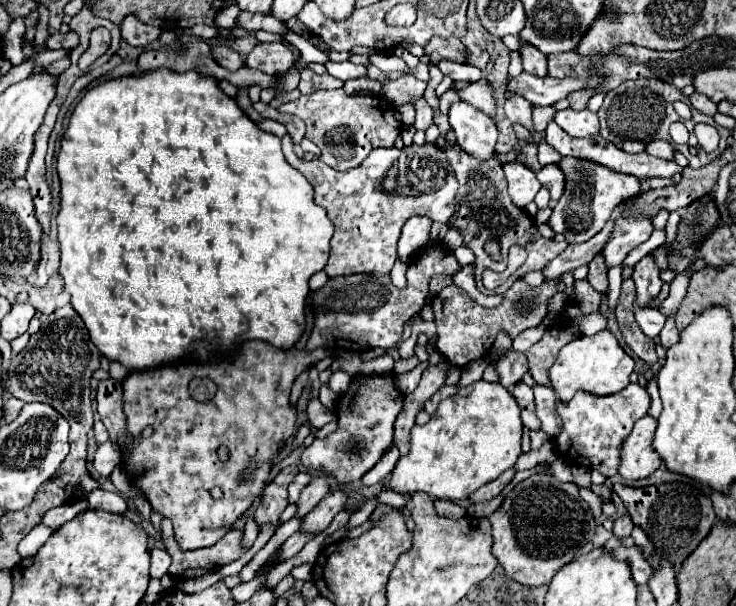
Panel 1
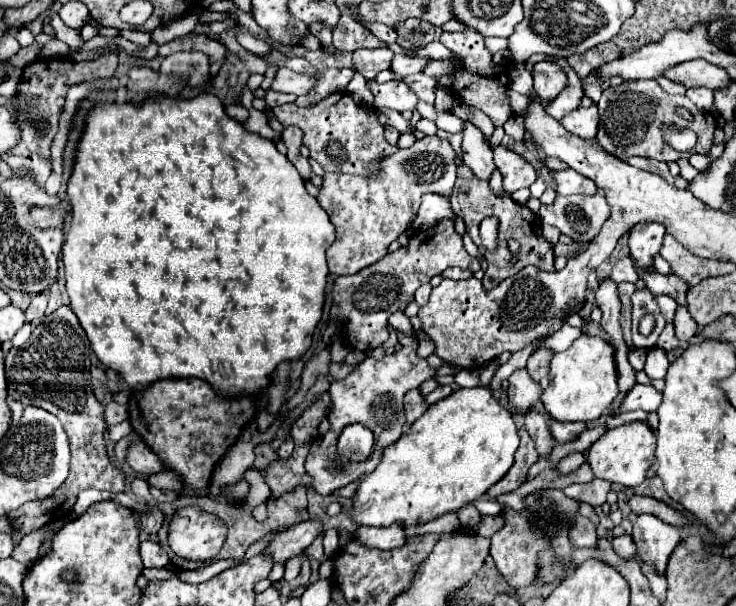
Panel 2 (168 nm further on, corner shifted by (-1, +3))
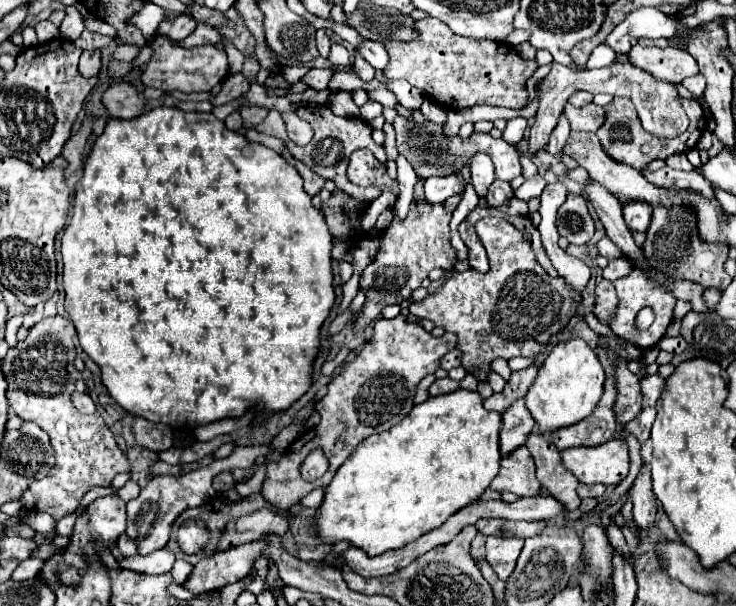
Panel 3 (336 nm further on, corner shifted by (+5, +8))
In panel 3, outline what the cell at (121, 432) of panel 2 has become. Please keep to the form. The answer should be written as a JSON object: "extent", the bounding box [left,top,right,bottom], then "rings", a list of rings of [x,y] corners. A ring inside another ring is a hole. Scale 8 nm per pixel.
{"extent":[71,391,96,414],"rings":[[[77,391],[71,394],[71,400],[74,406],[80,411],[82,414],[93,414],[96,411],[96,403],[92,400],[92,398],[86,393],[79,393]]]}

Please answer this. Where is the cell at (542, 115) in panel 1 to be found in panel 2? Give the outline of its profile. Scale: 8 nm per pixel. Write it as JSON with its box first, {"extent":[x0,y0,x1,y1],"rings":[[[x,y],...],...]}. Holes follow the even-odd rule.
{"extent":[544,56,584,120],"rings":[[[550,56],[568,76],[568,88],[564,88],[552,102],[548,102],[544,108],[546,108],[546,114],[556,118],[556,120],[562,120],[562,116],[566,116],[568,112],[572,112],[574,108],[580,106],[580,100],[584,96],[584,92],[580,90],[580,78],[576,76],[576,72],[568,66],[566,58],[562,56]]]}

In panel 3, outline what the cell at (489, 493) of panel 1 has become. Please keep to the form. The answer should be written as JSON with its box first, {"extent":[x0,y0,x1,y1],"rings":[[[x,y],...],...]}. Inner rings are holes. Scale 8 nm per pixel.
{"extent":[490,447,540,497],"rings":[[[526,447],[516,449],[510,457],[502,459],[502,469],[498,471],[498,477],[490,483],[490,489],[494,491],[512,491],[518,497],[538,497],[540,485],[534,473],[534,461]]]}

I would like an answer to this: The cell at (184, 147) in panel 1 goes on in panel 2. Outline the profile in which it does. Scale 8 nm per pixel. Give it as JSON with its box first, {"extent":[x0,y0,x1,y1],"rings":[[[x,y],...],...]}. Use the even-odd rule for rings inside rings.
{"extent":[62,94,334,396],"rings":[[[160,94],[160,98],[140,102],[140,106],[136,106],[136,102],[94,104],[84,120],[86,124],[76,146],[76,158],[66,188],[72,206],[72,222],[62,244],[62,262],[66,266],[70,308],[86,330],[94,354],[106,368],[122,374],[132,390],[144,388],[160,378],[190,376],[210,382],[222,396],[250,396],[264,390],[270,384],[270,374],[280,362],[302,358],[312,344],[312,334],[324,306],[328,276],[326,248],[334,242],[334,226],[328,214],[324,214],[318,200],[306,192],[298,170],[276,150],[276,144],[260,134],[246,132],[242,122],[226,114],[222,100],[214,94],[198,94],[192,100]]]}

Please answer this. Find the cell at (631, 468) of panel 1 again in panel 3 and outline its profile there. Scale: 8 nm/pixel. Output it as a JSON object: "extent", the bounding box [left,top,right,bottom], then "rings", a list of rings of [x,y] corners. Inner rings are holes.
{"extent":[560,439,628,485],"rings":[[[622,439],[598,447],[572,447],[560,457],[580,483],[618,485],[628,475],[628,447]]]}

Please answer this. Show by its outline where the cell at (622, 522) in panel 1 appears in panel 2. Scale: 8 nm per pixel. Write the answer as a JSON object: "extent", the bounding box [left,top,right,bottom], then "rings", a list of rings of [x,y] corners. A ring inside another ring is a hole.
{"extent":[612,534,636,560],"rings":[[[630,534],[614,536],[612,546],[614,546],[614,552],[616,552],[620,558],[624,558],[624,560],[632,560],[632,558],[634,558],[636,546],[634,546],[634,542],[632,542],[632,536],[630,536]]]}

